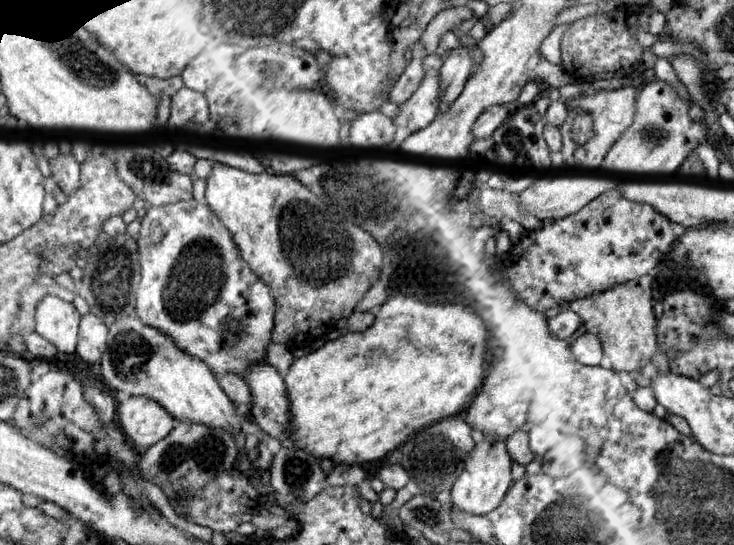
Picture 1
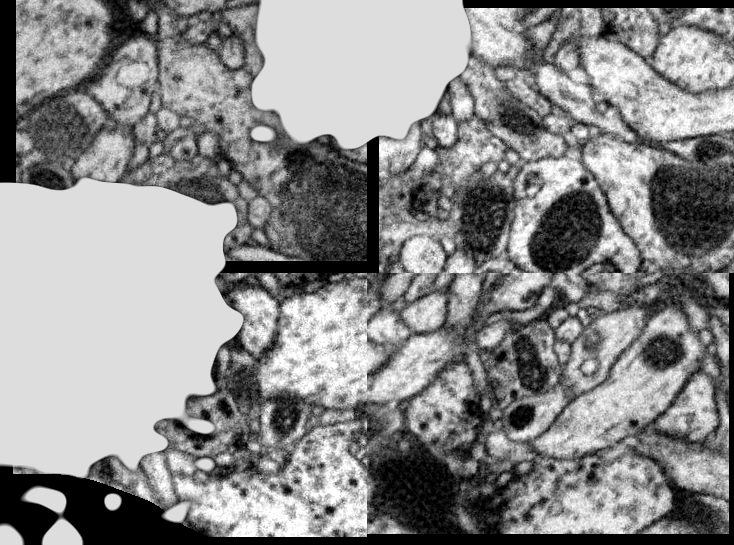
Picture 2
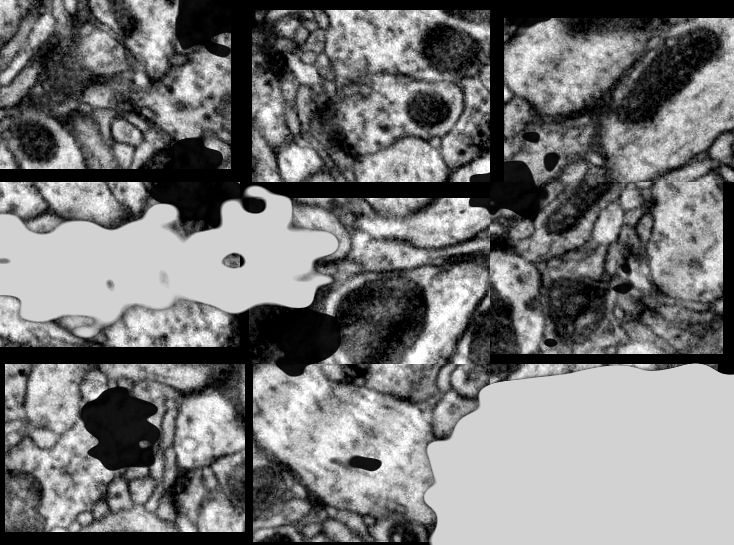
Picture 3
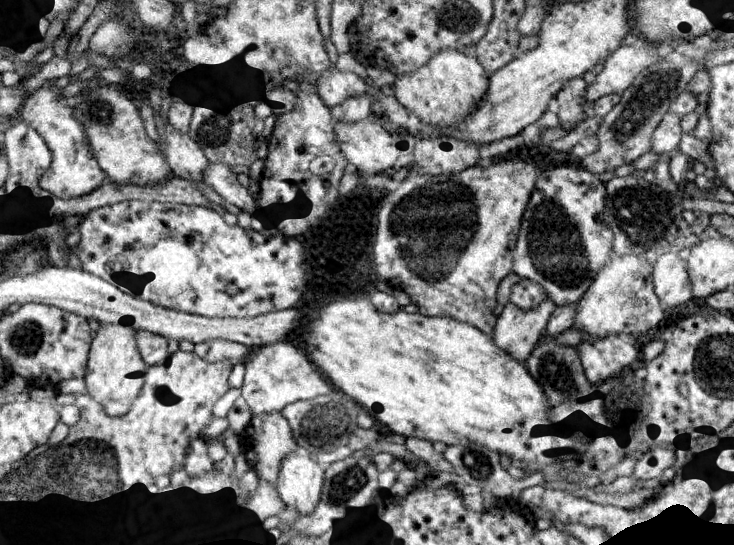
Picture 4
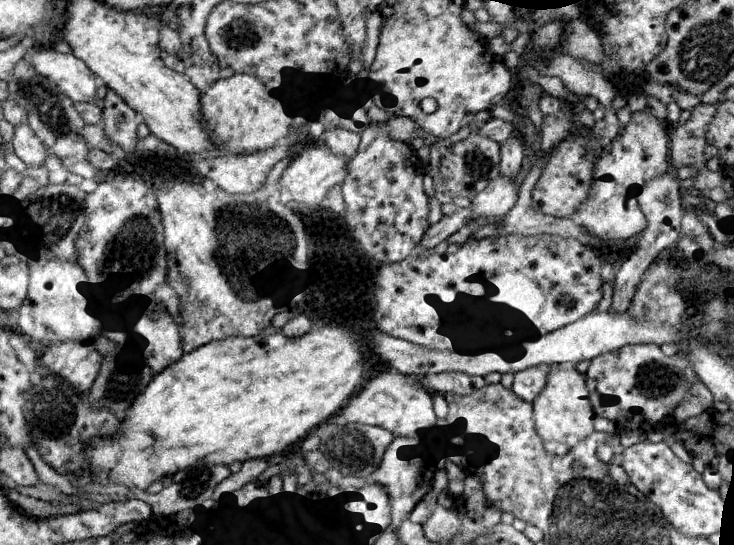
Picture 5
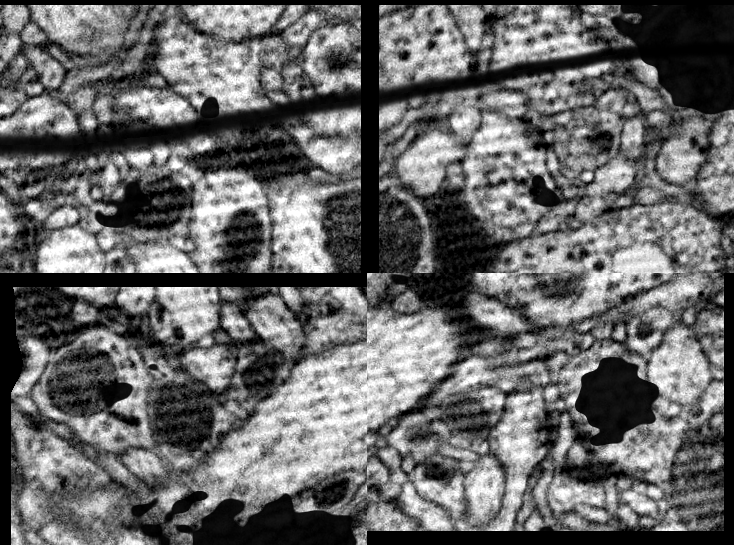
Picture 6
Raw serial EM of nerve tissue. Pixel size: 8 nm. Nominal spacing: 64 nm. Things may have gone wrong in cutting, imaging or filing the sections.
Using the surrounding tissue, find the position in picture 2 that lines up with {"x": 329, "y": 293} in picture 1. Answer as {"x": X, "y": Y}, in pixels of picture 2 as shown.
{"x": 697, "y": 252}

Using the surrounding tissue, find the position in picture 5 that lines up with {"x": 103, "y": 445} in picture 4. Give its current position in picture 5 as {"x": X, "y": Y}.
{"x": 569, "y": 482}

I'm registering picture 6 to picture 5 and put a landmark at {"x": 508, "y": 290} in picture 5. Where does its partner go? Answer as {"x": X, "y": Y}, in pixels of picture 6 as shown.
{"x": 636, "y": 263}

